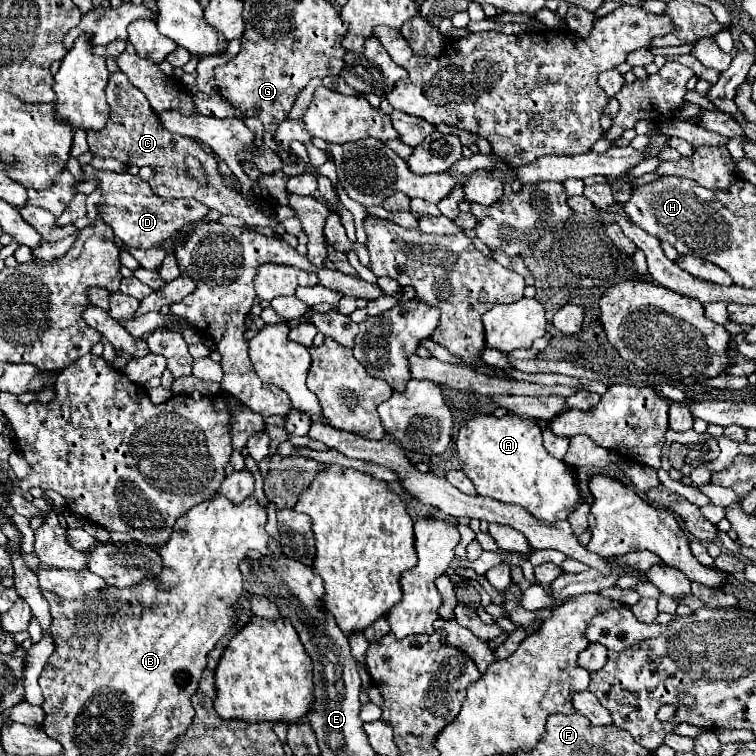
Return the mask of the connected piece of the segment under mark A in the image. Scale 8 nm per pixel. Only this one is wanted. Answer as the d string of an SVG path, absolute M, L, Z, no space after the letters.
M476 414L458 428L456 450L464 474L472 480L480 496L518 504L538 520L566 520L566 516L582 502L574 470L546 452L542 446L542 430L530 418L516 414L506 414L502 418Z

